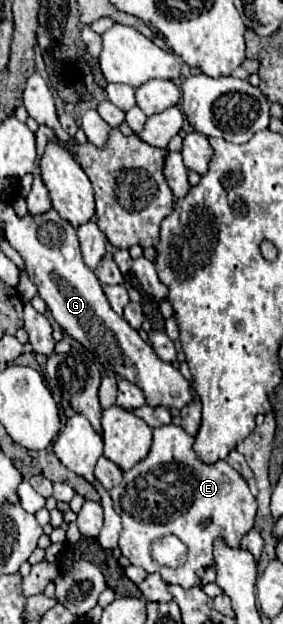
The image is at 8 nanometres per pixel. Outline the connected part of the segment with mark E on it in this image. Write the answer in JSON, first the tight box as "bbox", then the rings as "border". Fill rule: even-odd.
{"bbox":[108,425,256,589],"border":[[[178,425],[154,429],[154,443],[148,457],[126,471],[120,485],[108,491],[116,513],[122,517],[122,555],[146,573],[160,573],[166,583],[176,583],[184,589],[200,585],[198,571],[214,565],[214,539],[222,537],[230,547],[238,547],[242,537],[254,527],[256,517],[256,499],[240,473],[226,461],[204,465],[198,461],[192,443],[194,437]],[[170,533],[188,545],[188,559],[178,569],[162,567],[150,557],[152,541]]]}

